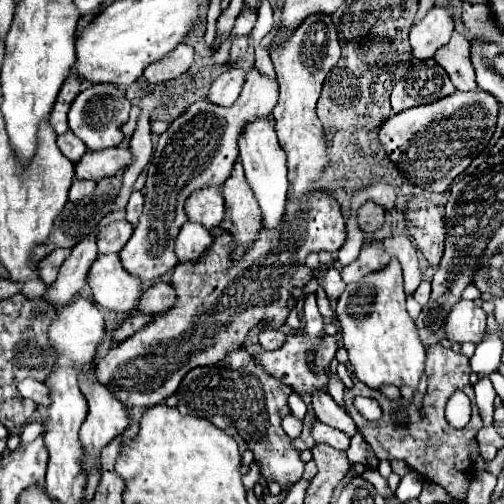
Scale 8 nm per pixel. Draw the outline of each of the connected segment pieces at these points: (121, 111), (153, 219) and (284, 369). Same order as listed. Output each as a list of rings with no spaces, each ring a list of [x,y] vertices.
[[[92,84],[86,90],[82,90],[70,106],[68,126],[86,144],[88,150],[106,150],[122,142],[124,134],[120,128],[128,122],[130,108],[132,104],[126,98],[124,90],[116,88],[114,84]]]
[[[252,68],[248,72],[246,84],[244,84],[238,100],[232,106],[214,106],[208,100],[194,102],[192,106],[186,108],[184,114],[180,114],[168,126],[168,130],[164,134],[160,134],[160,140],[156,146],[156,158],[152,154],[152,160],[148,162],[148,180],[146,180],[146,190],[144,190],[144,212],[140,216],[138,226],[134,228],[132,238],[118,252],[122,266],[130,274],[140,276],[142,280],[156,280],[156,278],[168,274],[178,264],[178,258],[174,254],[174,240],[176,240],[182,224],[188,220],[186,212],[184,212],[186,198],[194,190],[200,190],[206,186],[220,186],[230,176],[232,166],[238,160],[238,138],[246,130],[246,124],[268,116],[276,102],[278,102],[278,82],[262,76],[256,68]]]
[[[320,316],[320,350],[316,354],[316,360],[314,360],[314,370],[308,368],[308,362],[306,362],[306,350],[312,348],[310,344],[306,344],[306,332],[304,334],[290,334],[286,336],[286,342],[274,350],[274,352],[260,352],[254,356],[254,360],[258,362],[258,366],[262,366],[262,370],[266,370],[266,374],[270,374],[272,378],[280,380],[280,382],[286,382],[288,386],[294,388],[296,394],[304,396],[304,394],[312,394],[312,392],[326,392],[326,386],[328,386],[328,374],[326,374],[326,366],[334,360],[334,354],[336,354],[336,336],[322,336],[322,330],[324,330],[324,322],[322,322],[322,316]]]

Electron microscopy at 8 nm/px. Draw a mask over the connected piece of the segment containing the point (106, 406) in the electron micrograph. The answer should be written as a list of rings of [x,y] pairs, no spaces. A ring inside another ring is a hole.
[[[94,374],[82,378],[80,390],[88,400],[88,416],[80,426],[80,442],[84,446],[84,470],[86,474],[90,474],[92,466],[100,470],[100,452],[106,448],[106,444],[110,444],[116,436],[120,436],[128,428],[128,416],[126,416],[126,408],[102,384],[98,384]]]

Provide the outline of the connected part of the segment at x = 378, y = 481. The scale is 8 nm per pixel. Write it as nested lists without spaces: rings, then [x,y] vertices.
[[[364,470],[364,474],[362,474],[364,478],[370,478],[372,482],[374,482],[374,488],[386,498],[386,500],[390,500],[390,498],[394,498],[394,494],[392,494],[392,490],[390,490],[390,486],[388,486],[388,482],[378,474],[378,470]]]

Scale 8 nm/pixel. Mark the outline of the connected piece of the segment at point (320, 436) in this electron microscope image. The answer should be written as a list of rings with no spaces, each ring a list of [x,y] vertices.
[[[314,422],[312,438],[318,444],[328,444],[328,446],[332,446],[336,450],[348,450],[348,446],[350,446],[350,438],[344,432],[336,430],[336,428],[330,428],[330,426],[322,424],[322,422]]]

